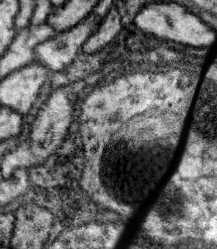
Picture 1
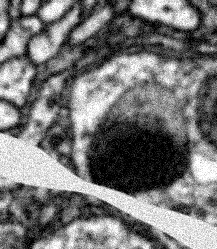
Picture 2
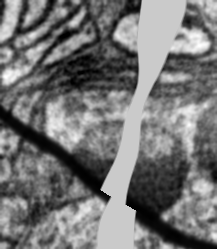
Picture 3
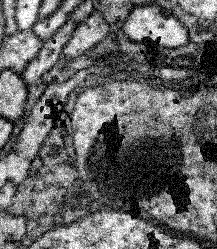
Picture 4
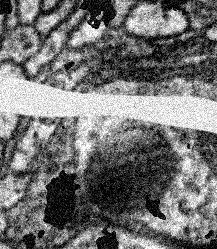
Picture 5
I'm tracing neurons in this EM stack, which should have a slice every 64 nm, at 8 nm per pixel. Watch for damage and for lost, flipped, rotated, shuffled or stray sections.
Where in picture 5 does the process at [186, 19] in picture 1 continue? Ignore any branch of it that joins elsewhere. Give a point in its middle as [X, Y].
[152, 20]

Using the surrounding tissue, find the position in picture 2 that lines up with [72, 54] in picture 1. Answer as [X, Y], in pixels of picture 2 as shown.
[58, 41]

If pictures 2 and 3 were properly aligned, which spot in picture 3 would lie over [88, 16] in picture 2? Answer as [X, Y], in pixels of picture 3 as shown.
[75, 32]

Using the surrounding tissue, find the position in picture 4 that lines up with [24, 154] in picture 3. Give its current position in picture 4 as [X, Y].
[31, 174]

